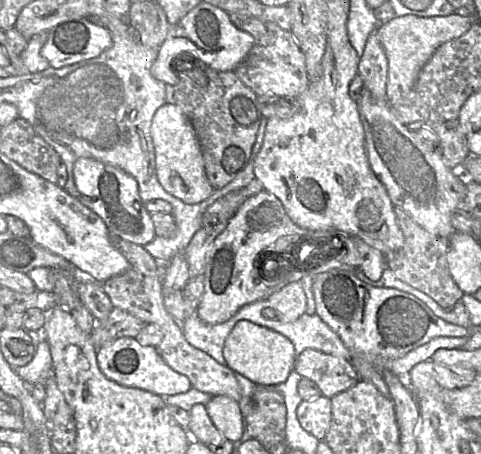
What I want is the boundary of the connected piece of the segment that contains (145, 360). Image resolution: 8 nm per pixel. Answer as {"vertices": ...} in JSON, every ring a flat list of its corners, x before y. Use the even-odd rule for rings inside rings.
{"vertices":[[121,337,98,348,97,362,107,378,125,387,139,388,160,396,185,393,192,388,188,377,168,366,156,347,143,346,133,337]]}

